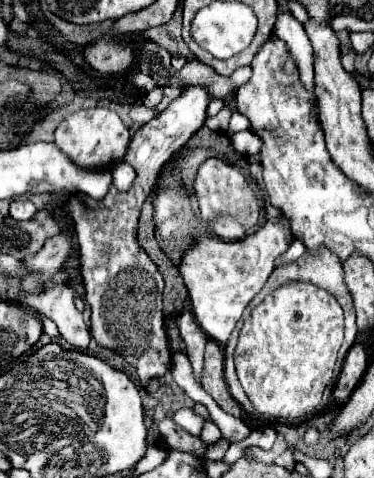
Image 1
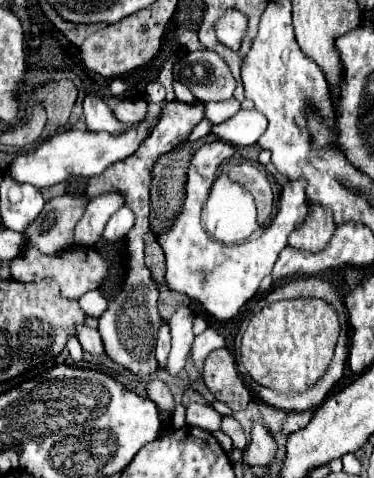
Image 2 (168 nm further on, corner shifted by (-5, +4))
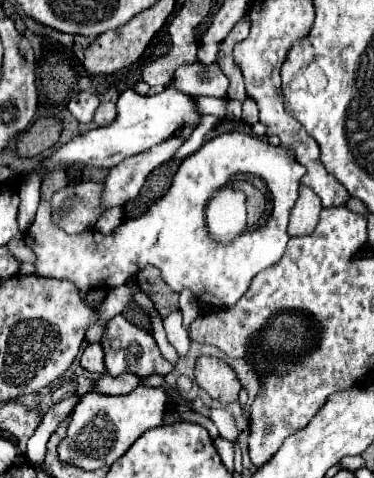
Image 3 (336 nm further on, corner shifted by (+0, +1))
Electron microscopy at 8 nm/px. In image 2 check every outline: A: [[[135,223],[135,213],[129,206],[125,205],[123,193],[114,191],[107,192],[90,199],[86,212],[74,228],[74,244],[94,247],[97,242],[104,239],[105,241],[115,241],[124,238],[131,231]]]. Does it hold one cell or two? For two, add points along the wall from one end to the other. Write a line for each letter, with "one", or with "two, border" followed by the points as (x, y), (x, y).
A: two, border (124, 205), (106, 221), (102, 238)

